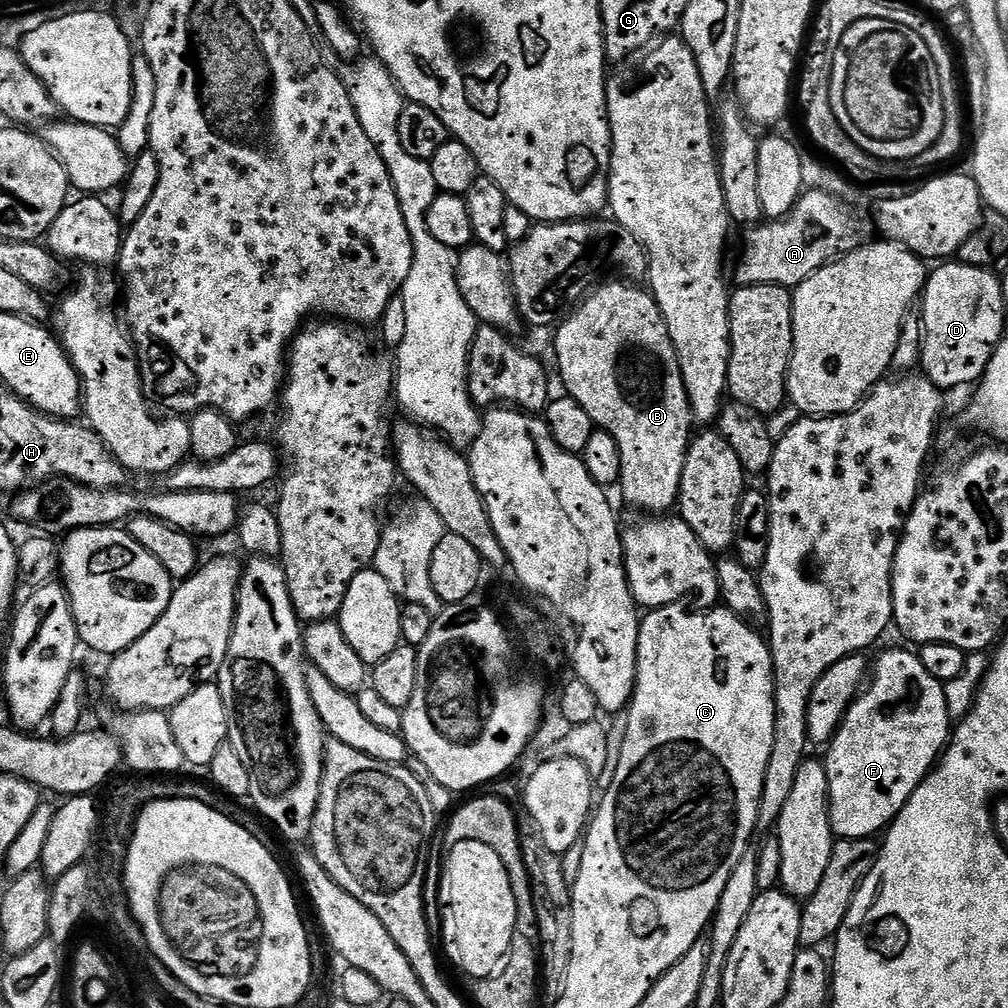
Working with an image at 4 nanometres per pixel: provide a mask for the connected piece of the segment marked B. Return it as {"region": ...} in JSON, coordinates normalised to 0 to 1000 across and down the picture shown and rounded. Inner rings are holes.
{"region":[[[619,276],[611,277],[615,278],[596,281],[590,287],[592,290],[588,289],[551,326],[552,361],[556,364],[559,388],[585,411],[594,428],[604,429],[609,438],[613,438],[613,450],[617,450],[613,487],[619,491],[620,498],[632,504],[635,510],[663,510],[666,504],[668,507],[672,503],[675,495],[677,466],[688,433],[687,408],[677,379],[677,367],[673,363],[673,351],[669,339],[665,339],[653,300],[642,285],[622,282]]]}

